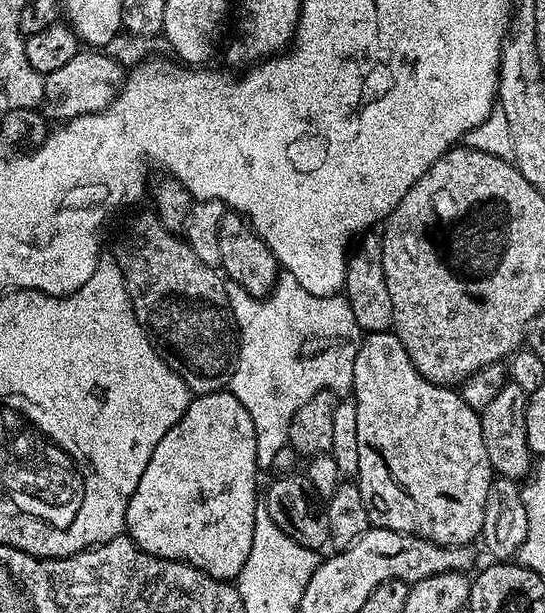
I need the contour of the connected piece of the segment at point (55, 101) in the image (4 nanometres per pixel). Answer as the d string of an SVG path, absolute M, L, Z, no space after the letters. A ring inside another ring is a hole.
M79 50L68 64L45 75L40 109L48 121L66 122L81 115L93 114L113 102L124 82L125 68L97 50Z

